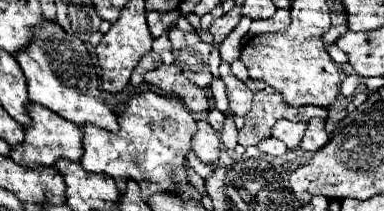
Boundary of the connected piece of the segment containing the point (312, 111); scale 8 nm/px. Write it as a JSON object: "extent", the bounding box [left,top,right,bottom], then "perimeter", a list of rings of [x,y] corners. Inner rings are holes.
{"extent":[238,79,326,145],"perimeter":[[[248,79],[246,85],[254,93],[252,109],[244,117],[244,127],[238,131],[238,143],[258,145],[262,139],[271,137],[272,126],[278,119],[290,119],[294,122],[308,123],[312,117],[326,117],[326,109],[318,105],[302,105],[302,107],[290,107],[278,95],[278,91],[270,89],[268,83]]]}

